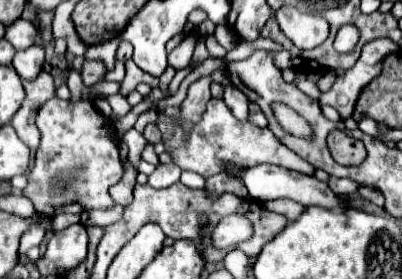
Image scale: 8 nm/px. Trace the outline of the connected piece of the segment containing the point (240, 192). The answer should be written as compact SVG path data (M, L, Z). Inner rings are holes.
M217 173L217 175L209 177L207 183L205 183L205 191L213 193L213 197L217 197L217 193L233 193L237 197L251 199L247 189L241 185L241 181L233 179L231 175L225 175L225 173Z

